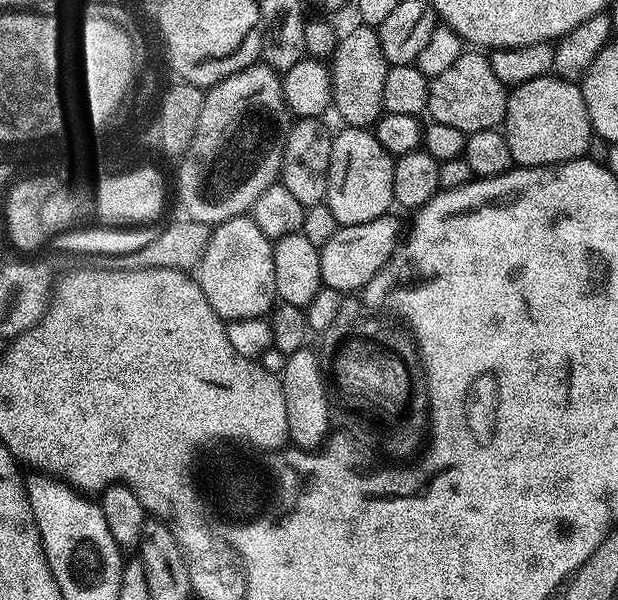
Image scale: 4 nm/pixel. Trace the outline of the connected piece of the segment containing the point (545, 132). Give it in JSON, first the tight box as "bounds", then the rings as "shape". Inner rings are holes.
{"bounds":[503,73,594,167],"shape":[[[552,73],[508,92],[503,130],[507,145],[511,145],[513,162],[519,167],[550,167],[580,159],[594,136],[580,86],[568,79],[558,79]]]}

